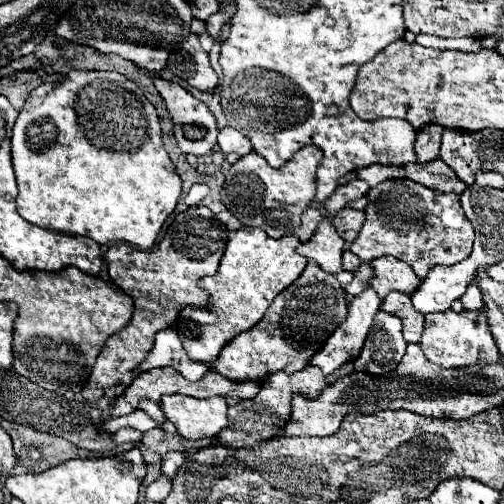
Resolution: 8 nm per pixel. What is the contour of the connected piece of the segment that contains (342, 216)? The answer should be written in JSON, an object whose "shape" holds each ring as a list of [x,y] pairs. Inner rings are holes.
{"shape":[[[343,209],[343,211],[339,211],[333,217],[333,225],[335,225],[337,233],[347,243],[351,243],[351,241],[357,239],[357,233],[359,233],[363,221],[365,221],[365,213],[363,211],[355,211],[355,209]]]}

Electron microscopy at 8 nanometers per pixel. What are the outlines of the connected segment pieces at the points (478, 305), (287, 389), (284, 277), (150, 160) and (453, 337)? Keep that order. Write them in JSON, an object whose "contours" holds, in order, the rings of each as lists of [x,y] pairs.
{"contours":[[[[471,285],[471,287],[467,289],[467,293],[463,295],[461,303],[463,303],[465,309],[483,309],[483,297],[481,297],[479,287],[477,287],[477,285]]],[[[307,365],[303,371],[297,371],[293,375],[283,373],[283,371],[273,373],[271,379],[267,379],[263,383],[257,397],[229,405],[229,411],[227,411],[229,425],[219,433],[219,443],[225,447],[239,449],[239,447],[253,447],[259,441],[283,435],[283,427],[285,427],[289,413],[291,413],[293,393],[301,393],[309,399],[315,399],[325,385],[327,385],[325,375],[319,371],[319,367],[313,367],[313,365]]],[[[243,227],[227,233],[227,249],[217,273],[199,281],[199,287],[209,291],[209,303],[205,307],[185,307],[175,321],[191,359],[211,363],[235,335],[261,321],[271,301],[289,287],[307,265],[307,259],[297,253],[299,245],[301,241],[295,239],[295,235],[271,239],[259,227]]],[[[71,71],[59,85],[55,87],[45,87],[39,85],[29,99],[25,101],[15,127],[13,127],[13,137],[11,137],[11,155],[13,155],[13,169],[15,169],[15,177],[17,177],[17,187],[19,187],[19,195],[17,195],[17,213],[39,227],[45,229],[57,229],[61,233],[71,233],[71,235],[85,235],[91,237],[97,243],[113,243],[113,241],[125,241],[131,245],[137,245],[141,249],[151,249],[155,245],[155,239],[165,223],[165,219],[175,211],[179,195],[181,195],[181,179],[175,171],[175,165],[171,163],[163,141],[161,141],[161,123],[159,117],[153,109],[153,105],[147,101],[147,97],[143,95],[143,91],[129,81],[125,75],[121,73],[111,73],[111,71]]],[[[447,309],[443,313],[425,315],[425,331],[419,345],[427,359],[431,359],[431,363],[437,363],[447,369],[457,369],[475,363],[495,363],[495,359],[499,359],[499,349],[495,347],[495,339],[489,331],[487,319],[483,317],[483,311],[455,313]]]]}

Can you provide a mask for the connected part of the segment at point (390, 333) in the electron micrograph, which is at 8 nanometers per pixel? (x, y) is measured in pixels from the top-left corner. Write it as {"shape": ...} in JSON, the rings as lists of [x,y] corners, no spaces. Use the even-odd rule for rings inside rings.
{"shape":[[[379,311],[365,345],[353,363],[355,371],[367,371],[371,375],[389,373],[401,363],[405,349],[407,343],[401,335],[401,321],[397,315]]]}

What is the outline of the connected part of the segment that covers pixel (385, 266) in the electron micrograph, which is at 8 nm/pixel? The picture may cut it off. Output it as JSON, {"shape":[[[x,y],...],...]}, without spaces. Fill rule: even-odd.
{"shape":[[[391,255],[373,259],[371,269],[373,269],[371,287],[379,293],[379,297],[385,297],[389,291],[401,291],[411,295],[421,283],[417,275],[407,267],[407,263]]]}

